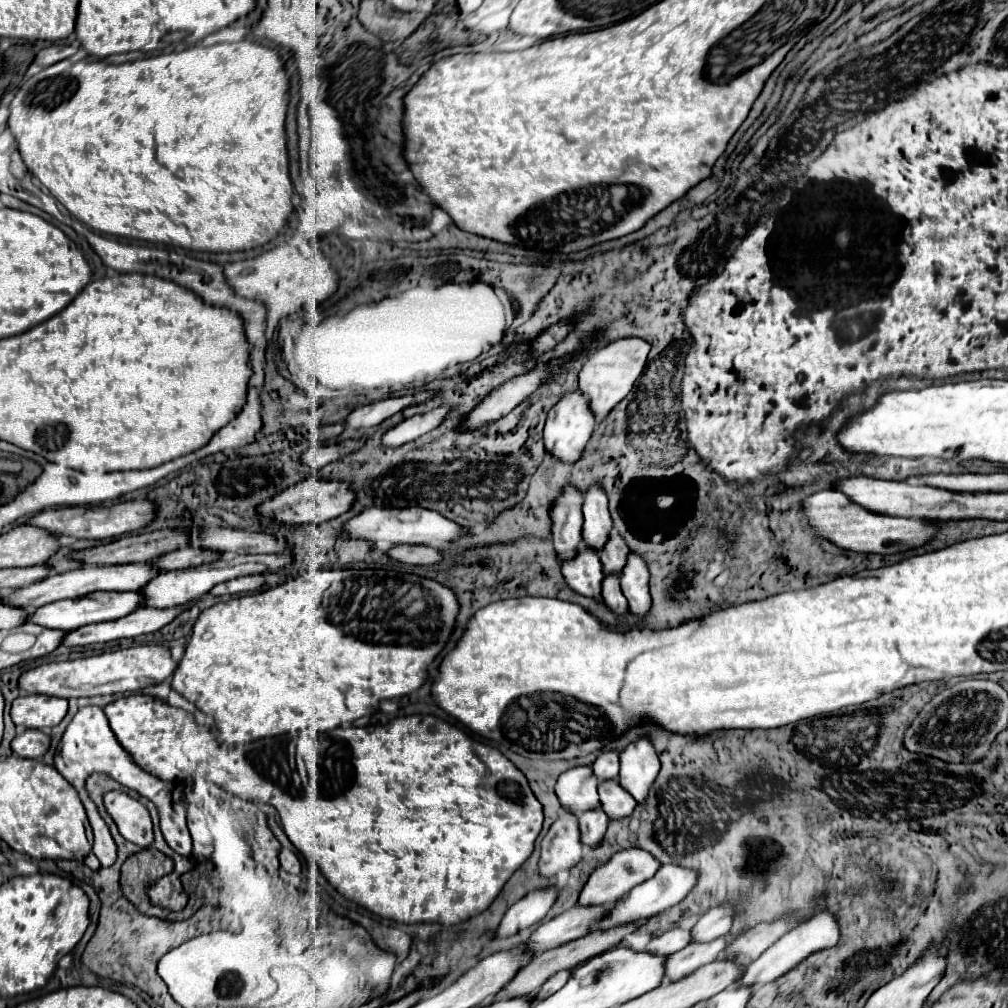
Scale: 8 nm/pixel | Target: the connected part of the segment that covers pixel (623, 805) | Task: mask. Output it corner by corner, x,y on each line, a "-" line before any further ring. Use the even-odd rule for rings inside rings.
605,779
599,783
599,797
601,797
601,807
609,815
609,819
615,817
627,817
633,813
637,801
627,793
627,789
621,787
617,779

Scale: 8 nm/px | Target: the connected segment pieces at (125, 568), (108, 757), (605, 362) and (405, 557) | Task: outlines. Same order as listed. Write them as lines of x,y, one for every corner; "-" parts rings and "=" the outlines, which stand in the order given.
125,563
125,565
85,565
75,571
67,571
61,575
51,575
47,581
39,581
39,585
29,585
29,609
35,611
53,601
69,599
69,597
85,597
93,591
139,591
151,579
161,575
163,571
155,567
155,563
=
91,705
91,707
83,707
77,711
77,715
73,717
73,721
67,725
65,733
63,733
63,739
57,747
57,755
55,755
55,769
77,789
83,805
85,805
85,811
87,811
87,817
89,817
89,823
93,827
93,835
95,835
95,841
93,841
93,853
97,855
97,859
101,861
101,867
109,867
115,863
115,841
105,825
105,821
101,819
101,815
97,813
97,807
95,803
89,799
87,791
85,791
85,779
91,775
91,773
105,773
109,777
113,777
115,781
119,781
121,785
137,791
139,795
151,799
157,807
157,813
159,813
159,821
161,821
161,831
163,831
163,837
165,841
169,843
169,847
183,855
183,857
189,857
193,847
191,847
191,833
187,829
187,821
185,821
185,803
183,803
183,787
177,785
177,783
163,783
161,779
145,773
143,769
139,769
131,757
123,751
123,747
117,743
113,731
109,729
109,723
107,723
107,717
103,713
101,707
97,705
=
625,337
625,339
617,339
617,341
609,343
607,347
595,351
587,359
583,369
579,371
579,391
587,397
589,409
595,415
597,421
603,421
611,413
611,409
619,401
623,401
625,395
633,389
635,381
643,373
649,349
651,349
649,343
643,341
643,339
639,339
639,337
=
397,545
387,551
389,557
407,563
407,565
439,565
445,559
445,553
437,547
425,547
425,545

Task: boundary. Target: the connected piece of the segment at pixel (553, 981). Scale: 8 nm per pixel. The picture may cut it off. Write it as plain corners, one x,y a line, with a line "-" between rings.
563,969
563,971
559,971
559,973
555,973
555,975
551,975
545,983
543,983
543,987
541,987
541,991
537,993
537,1001
541,1001
543,997
549,997
549,995
553,995
555,991
559,991
563,985
565,985
565,981
571,977
571,971
569,969

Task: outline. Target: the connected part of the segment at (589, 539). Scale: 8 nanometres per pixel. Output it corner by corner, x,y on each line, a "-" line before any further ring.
591,487
583,501
583,543
593,551
603,551
611,535
611,515
607,511
607,497
601,487

